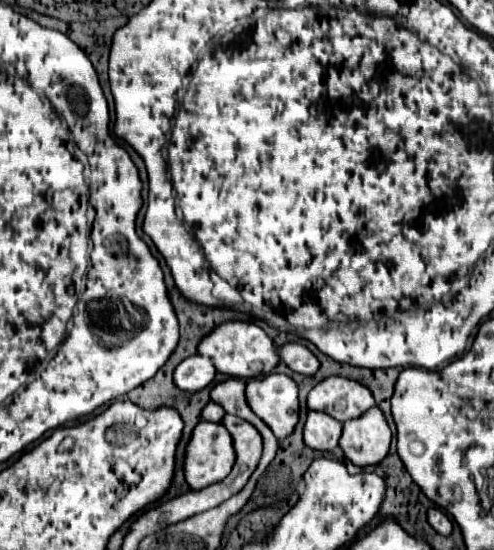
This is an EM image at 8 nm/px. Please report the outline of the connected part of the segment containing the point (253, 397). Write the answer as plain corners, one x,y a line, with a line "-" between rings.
270,373
262,379
252,379
246,383
246,397
252,411
272,429
278,439
286,439
300,415
298,385
292,377
282,373

